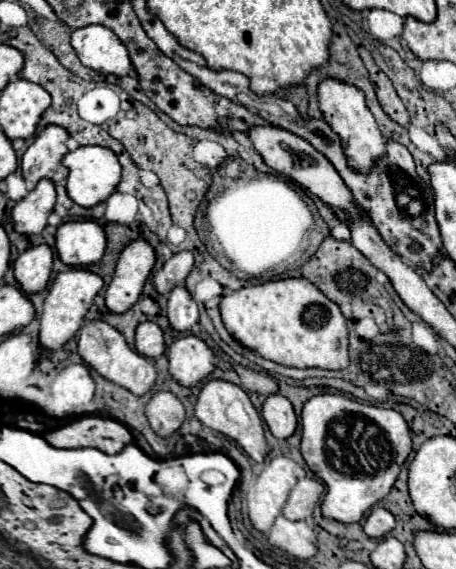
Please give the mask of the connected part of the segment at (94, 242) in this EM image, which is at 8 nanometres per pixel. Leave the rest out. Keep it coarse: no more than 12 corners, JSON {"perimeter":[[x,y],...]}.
{"perimeter":[[92,220],[66,222],[56,252],[70,268],[104,256],[104,230]]}

